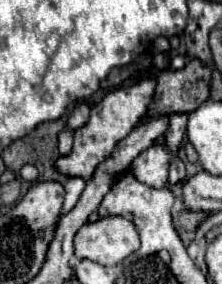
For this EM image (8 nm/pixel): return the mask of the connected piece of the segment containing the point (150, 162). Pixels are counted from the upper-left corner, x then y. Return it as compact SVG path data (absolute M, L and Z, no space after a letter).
M151 145L139 157L135 157L125 171L131 171L137 181L161 189L167 185L169 163L171 163L171 155L167 145Z

